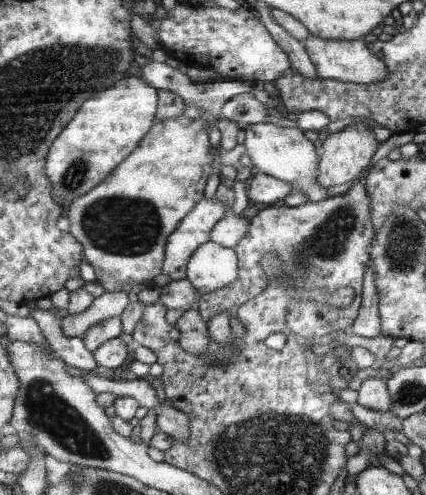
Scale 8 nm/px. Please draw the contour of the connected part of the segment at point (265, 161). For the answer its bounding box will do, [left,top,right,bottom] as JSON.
[244,120,331,202]

